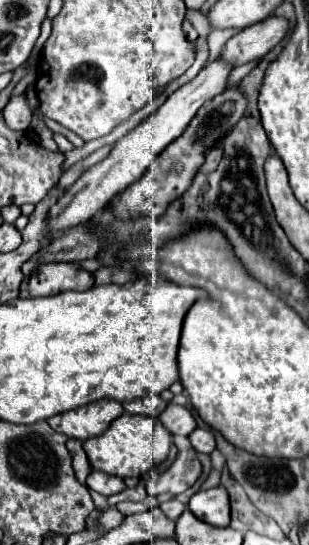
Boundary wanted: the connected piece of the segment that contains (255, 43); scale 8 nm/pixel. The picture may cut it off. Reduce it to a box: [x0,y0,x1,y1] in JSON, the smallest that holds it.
[221,16,289,66]

